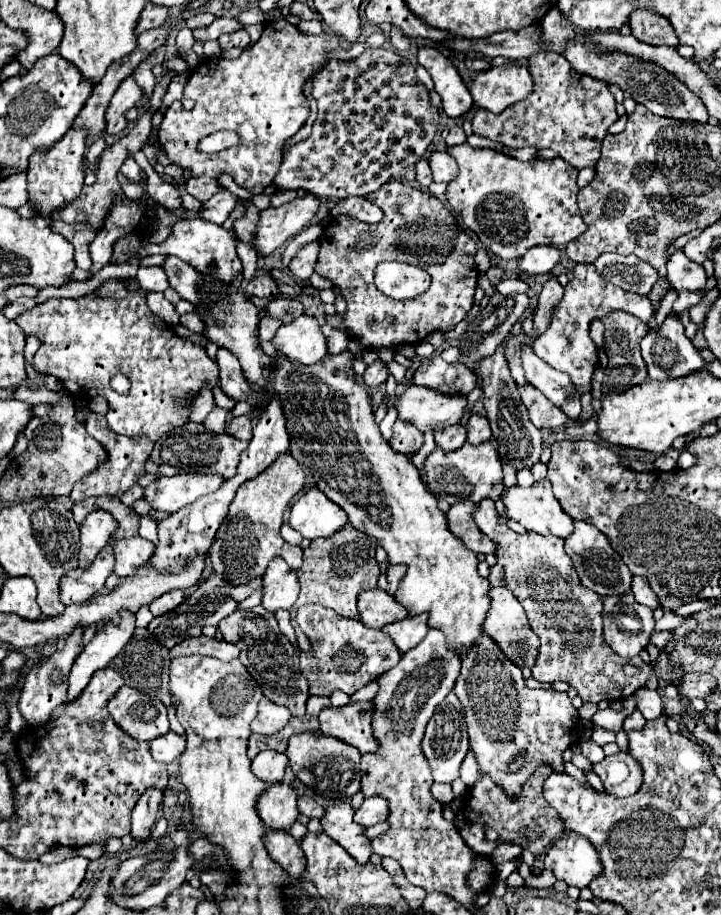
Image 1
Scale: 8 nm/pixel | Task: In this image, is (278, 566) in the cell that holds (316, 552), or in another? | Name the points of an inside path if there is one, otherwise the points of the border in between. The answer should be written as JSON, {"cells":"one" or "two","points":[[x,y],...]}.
{"cells":"two","points":[[291,610],[296,605],[300,593],[300,583],[297,575],[298,570]]}

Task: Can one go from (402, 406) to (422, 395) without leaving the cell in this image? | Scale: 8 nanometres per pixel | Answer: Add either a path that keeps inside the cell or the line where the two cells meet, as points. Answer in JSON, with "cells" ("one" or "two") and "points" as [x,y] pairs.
{"cells":"one","points":[[411,395]]}

